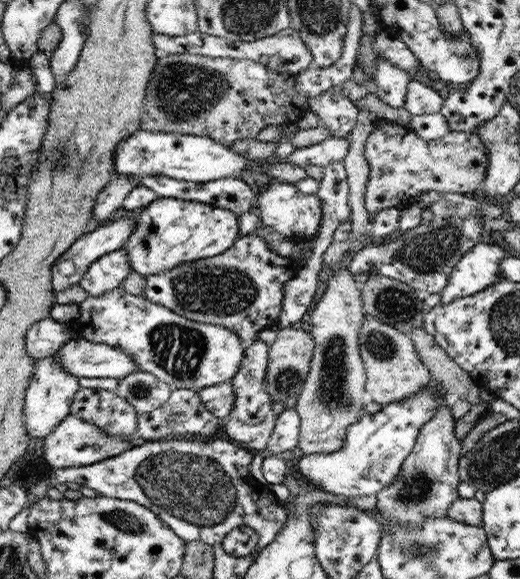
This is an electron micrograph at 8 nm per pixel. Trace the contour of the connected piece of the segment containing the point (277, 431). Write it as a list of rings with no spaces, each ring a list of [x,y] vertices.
[[[286,408],[276,418],[270,442],[267,442],[264,450],[255,452],[256,454],[253,456],[253,463],[250,466],[253,476],[265,483],[266,480],[261,470],[263,460],[274,455],[278,456],[285,451],[293,451],[294,447],[298,445],[299,437],[300,417],[294,408]]]

